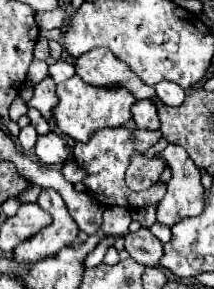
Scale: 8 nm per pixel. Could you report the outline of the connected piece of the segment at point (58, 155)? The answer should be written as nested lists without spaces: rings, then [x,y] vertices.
[[[58,133],[40,135],[34,145],[34,153],[44,165],[62,165],[70,157],[66,139]]]

